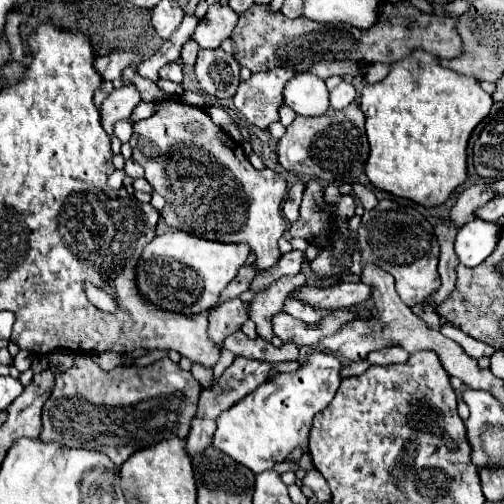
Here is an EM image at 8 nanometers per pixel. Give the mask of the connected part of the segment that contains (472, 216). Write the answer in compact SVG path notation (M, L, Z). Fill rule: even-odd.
M476 184L476 186L470 186L466 188L456 206L450 210L450 216L448 216L448 222L458 230L462 228L464 224L468 224L470 220L476 220L476 210L480 206L484 206L490 198L494 196L492 190L486 188L486 184Z

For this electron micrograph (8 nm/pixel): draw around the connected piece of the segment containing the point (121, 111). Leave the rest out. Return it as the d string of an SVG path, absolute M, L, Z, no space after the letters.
M124 84L122 88L114 90L102 104L100 112L102 112L102 126L108 132L108 136L112 138L113 154L120 154L122 143L112 132L112 126L116 120L120 118L128 118L132 114L132 110L142 102L140 92L134 84Z

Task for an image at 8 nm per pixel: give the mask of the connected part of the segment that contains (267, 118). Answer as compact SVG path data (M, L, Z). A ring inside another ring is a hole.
M274 68L274 70L266 70L252 74L248 80L242 80L240 86L234 94L234 106L236 110L250 122L254 124L256 128L260 130L266 130L270 122L278 120L278 108L280 104L284 102L284 96L282 96L282 90L284 90L284 84L294 76L294 72L286 70L286 68Z

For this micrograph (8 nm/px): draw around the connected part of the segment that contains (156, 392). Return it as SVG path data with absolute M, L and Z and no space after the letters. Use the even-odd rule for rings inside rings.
M78 354L74 360L74 366L68 372L56 376L54 390L42 408L40 438L46 442L56 440L68 448L88 448L88 450L104 452L116 466L122 466L134 452L142 448L156 446L158 442L168 438L184 440L190 432L190 422L196 416L200 392L202 392L202 386L192 376L192 372L180 370L180 366L174 364L170 358L162 358L146 368L118 366L106 372L98 364L94 364L90 356ZM148 400L152 402L152 406L136 406Z

